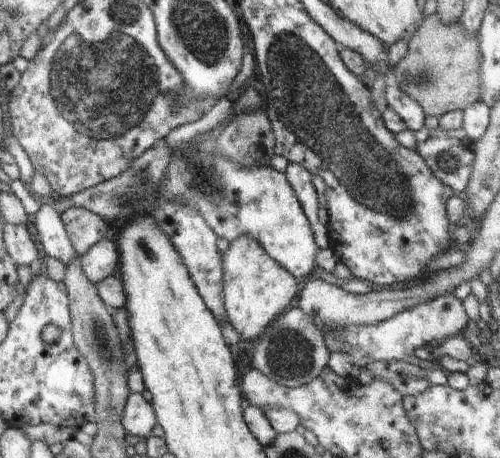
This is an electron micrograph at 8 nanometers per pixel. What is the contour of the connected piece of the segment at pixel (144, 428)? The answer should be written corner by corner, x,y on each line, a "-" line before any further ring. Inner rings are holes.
130,393
121,414
121,423
126,434
148,436
158,430
155,410
151,403
146,402
142,395

